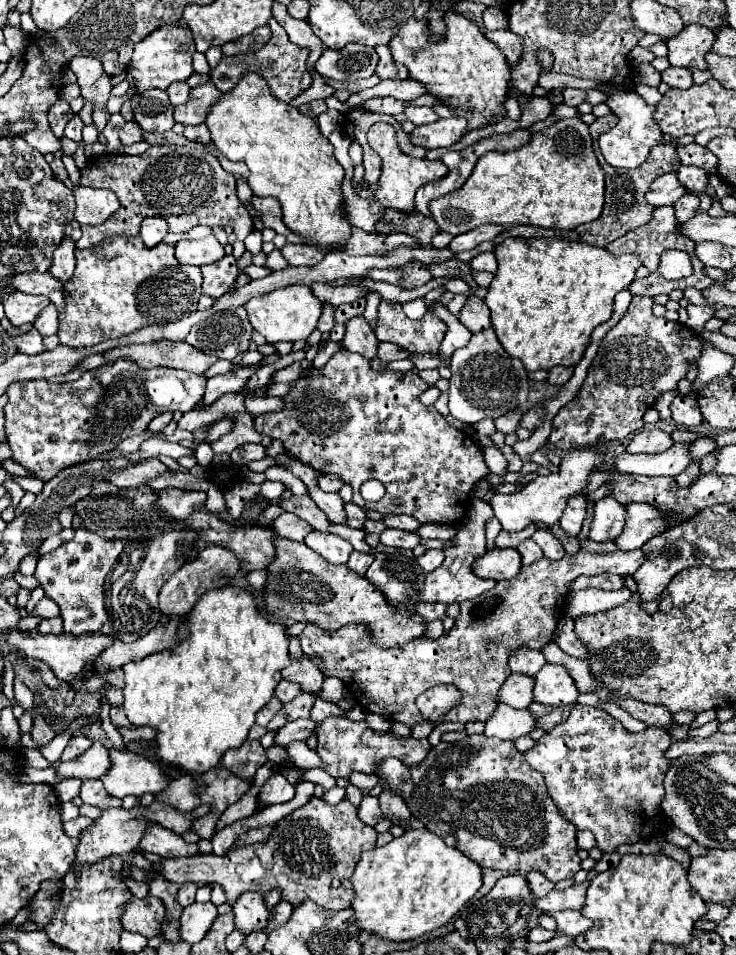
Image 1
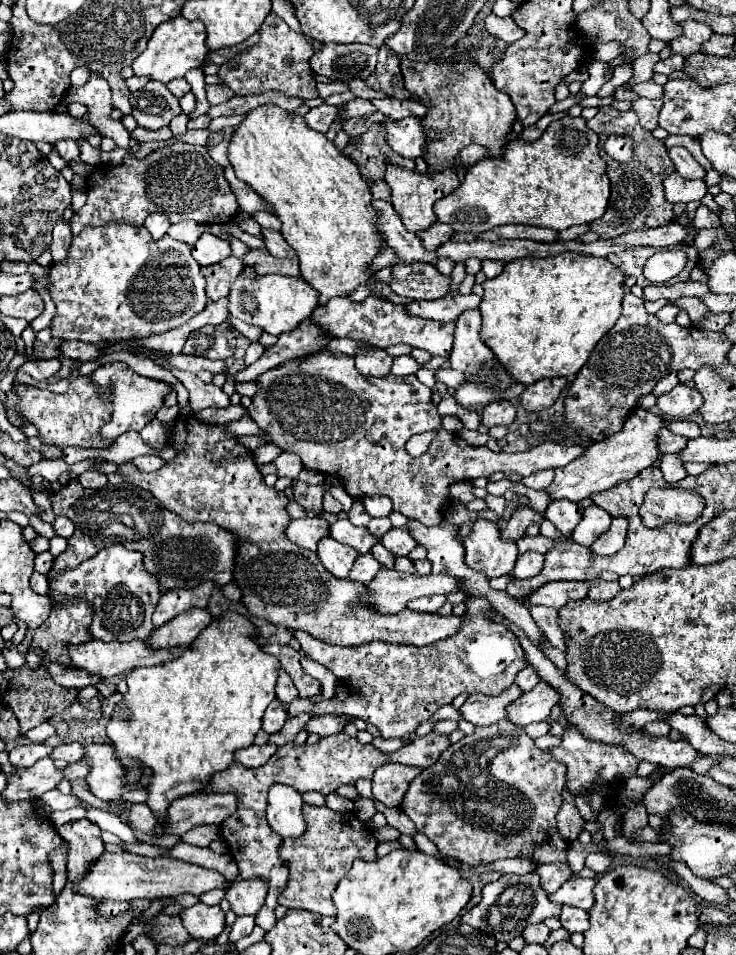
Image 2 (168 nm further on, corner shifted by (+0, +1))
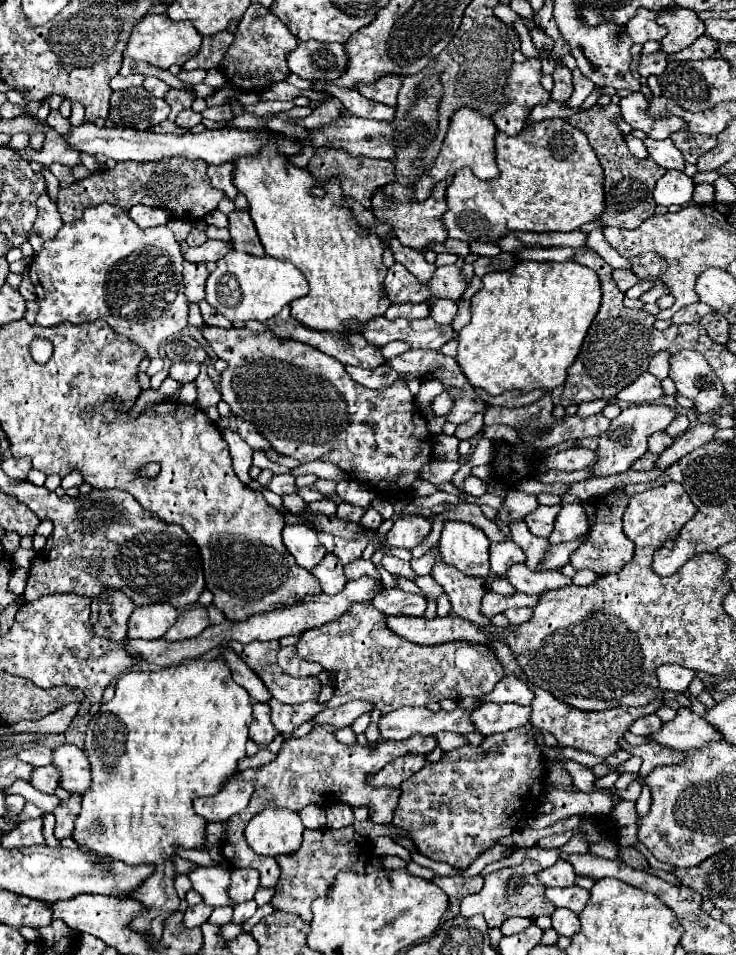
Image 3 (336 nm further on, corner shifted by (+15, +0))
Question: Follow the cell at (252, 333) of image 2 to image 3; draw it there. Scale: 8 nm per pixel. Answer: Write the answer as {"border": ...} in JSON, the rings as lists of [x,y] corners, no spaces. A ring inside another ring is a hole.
{"border":[[[206,301],[200,303],[200,311],[202,311],[202,317],[204,317],[204,323],[206,323],[206,325],[212,325],[212,327],[226,327],[226,329],[232,327],[232,323],[230,323],[226,317],[222,317],[220,313],[216,313]]]}

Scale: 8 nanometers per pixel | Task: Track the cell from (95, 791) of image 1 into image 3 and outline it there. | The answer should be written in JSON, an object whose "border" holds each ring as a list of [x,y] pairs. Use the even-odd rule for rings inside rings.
{"border":[[[48,765],[34,769],[30,783],[34,789],[42,793],[54,793],[58,789],[58,781],[60,781],[60,771],[54,765]]]}

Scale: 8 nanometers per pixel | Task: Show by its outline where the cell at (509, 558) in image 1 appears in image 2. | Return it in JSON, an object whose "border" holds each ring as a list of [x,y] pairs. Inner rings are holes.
{"border":[[[479,518],[463,540],[465,564],[487,578],[507,576],[517,562],[517,544],[503,540],[495,522]]]}

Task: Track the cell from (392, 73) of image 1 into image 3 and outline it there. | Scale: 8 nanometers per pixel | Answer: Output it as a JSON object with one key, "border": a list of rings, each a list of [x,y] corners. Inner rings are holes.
{"border":[[[384,75],[380,77],[380,81],[374,81],[372,85],[356,85],[356,89],[372,101],[384,103],[384,105],[396,105],[396,93],[400,89],[402,81],[396,75]]]}

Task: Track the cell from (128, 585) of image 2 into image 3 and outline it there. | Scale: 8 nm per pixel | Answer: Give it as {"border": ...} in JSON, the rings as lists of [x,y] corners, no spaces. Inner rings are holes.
{"border":[[[104,587],[90,605],[90,625],[94,633],[108,641],[124,641],[128,637],[128,617],[134,607],[134,601],[124,591]]]}

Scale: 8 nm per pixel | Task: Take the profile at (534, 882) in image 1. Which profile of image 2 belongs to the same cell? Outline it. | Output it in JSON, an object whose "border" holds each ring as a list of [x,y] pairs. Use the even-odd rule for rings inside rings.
{"border":[[[551,862],[551,864],[541,864],[535,870],[541,876],[541,884],[543,888],[551,894],[555,892],[559,886],[563,886],[567,880],[573,878],[573,870],[567,862]]]}

